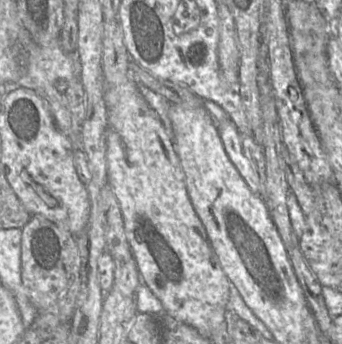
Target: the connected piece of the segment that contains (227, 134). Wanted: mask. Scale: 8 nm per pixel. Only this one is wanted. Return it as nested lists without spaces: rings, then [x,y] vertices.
[[[227,119],[217,122],[217,129],[228,158],[245,180],[251,192],[259,194],[260,179],[254,166],[243,153],[241,133],[238,128],[230,119]]]

